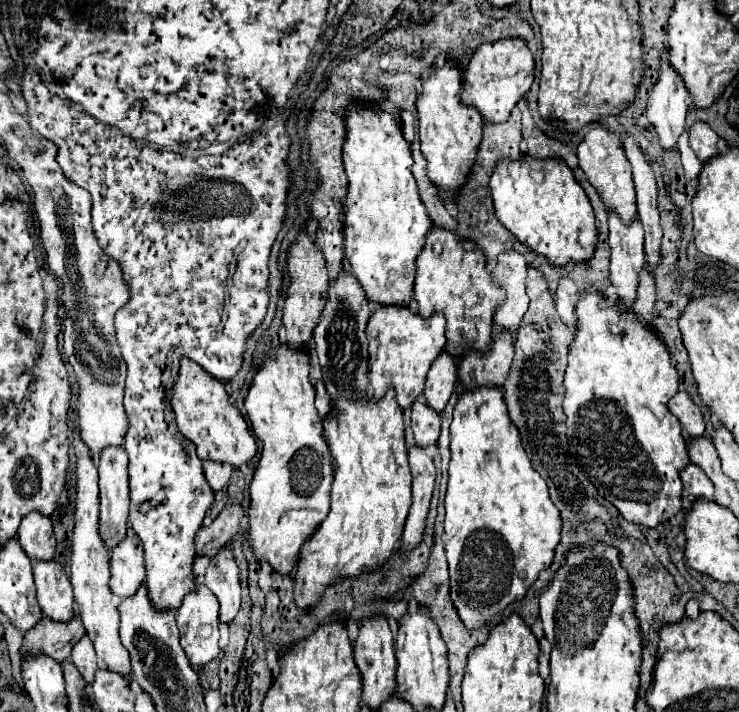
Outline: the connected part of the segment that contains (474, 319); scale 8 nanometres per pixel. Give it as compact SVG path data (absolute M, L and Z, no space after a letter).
M438 228L438 234L428 234L426 246L416 258L416 302L420 316L428 318L432 312L442 312L446 316L446 352L450 356L464 356L468 348L486 350L490 348L490 336L492 336L492 316L498 304L502 304L502 286L494 280L494 276L486 268L486 256L484 252L474 246L472 250L464 250L462 238L458 238L452 230Z

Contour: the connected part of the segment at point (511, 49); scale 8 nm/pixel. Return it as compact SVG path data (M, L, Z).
M504 38L486 42L472 54L462 82L462 102L480 110L488 122L508 120L516 102L530 90L534 80L534 58L522 38Z

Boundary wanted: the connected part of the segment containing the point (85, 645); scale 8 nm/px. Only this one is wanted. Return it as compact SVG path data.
M84 636L78 644L74 644L72 654L70 654L72 664L80 670L80 674L84 676L84 680L88 684L92 684L94 680L94 672L98 668L96 664L96 652L94 652L94 644L90 644L90 638Z

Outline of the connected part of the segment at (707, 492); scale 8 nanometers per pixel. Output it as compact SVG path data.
M688 464L682 472L680 472L682 484L684 488L692 494L692 496L704 496L710 498L714 496L714 484L712 480L702 472L702 468L698 468L696 464Z

